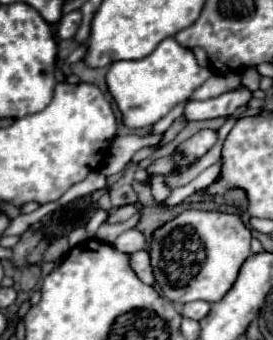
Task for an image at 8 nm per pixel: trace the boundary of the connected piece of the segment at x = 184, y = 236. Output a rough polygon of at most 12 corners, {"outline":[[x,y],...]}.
{"outline":[[186,210],[152,236],[158,292],[218,302],[250,256],[234,214]]}

